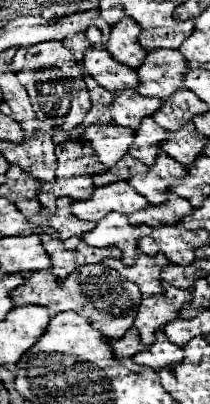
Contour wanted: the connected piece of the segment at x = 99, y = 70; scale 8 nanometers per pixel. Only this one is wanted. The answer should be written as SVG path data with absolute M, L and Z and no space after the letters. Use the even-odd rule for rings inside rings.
M90 49L86 53L84 67L88 67L88 73L98 81L98 85L102 85L112 93L134 89L136 85L140 85L134 69L126 69L126 65L118 65L118 61L114 61L110 53L102 49Z

